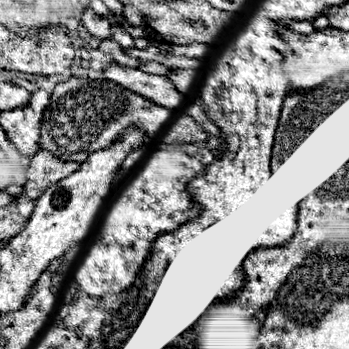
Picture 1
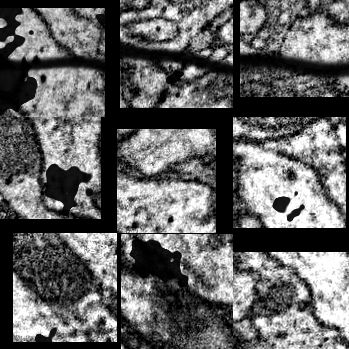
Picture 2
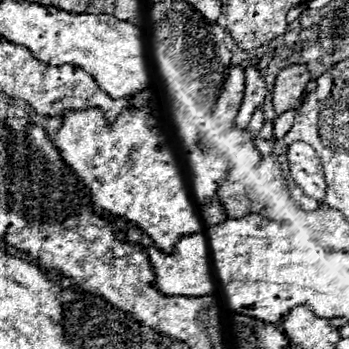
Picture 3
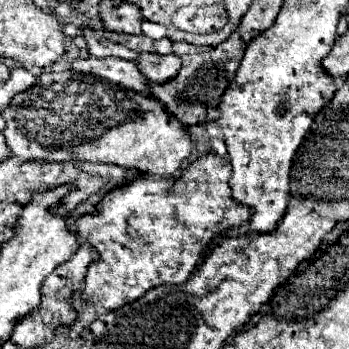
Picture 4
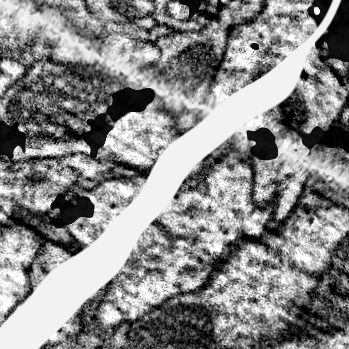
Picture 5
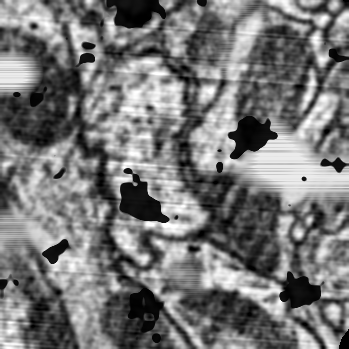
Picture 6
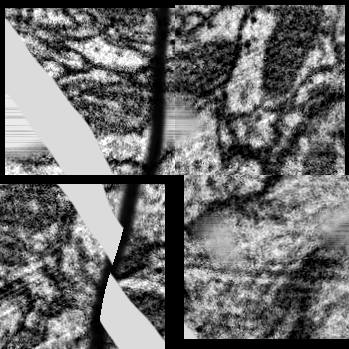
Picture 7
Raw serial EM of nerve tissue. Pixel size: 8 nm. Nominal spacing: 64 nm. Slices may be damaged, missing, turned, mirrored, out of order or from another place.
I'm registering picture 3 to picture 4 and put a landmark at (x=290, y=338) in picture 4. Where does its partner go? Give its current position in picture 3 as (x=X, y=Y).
(x=47, y=322)

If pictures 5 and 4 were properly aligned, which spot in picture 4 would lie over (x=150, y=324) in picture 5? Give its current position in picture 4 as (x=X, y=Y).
(x=130, y=311)

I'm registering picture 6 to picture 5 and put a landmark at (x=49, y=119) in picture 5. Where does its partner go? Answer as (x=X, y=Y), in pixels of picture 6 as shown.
(x=265, y=74)

